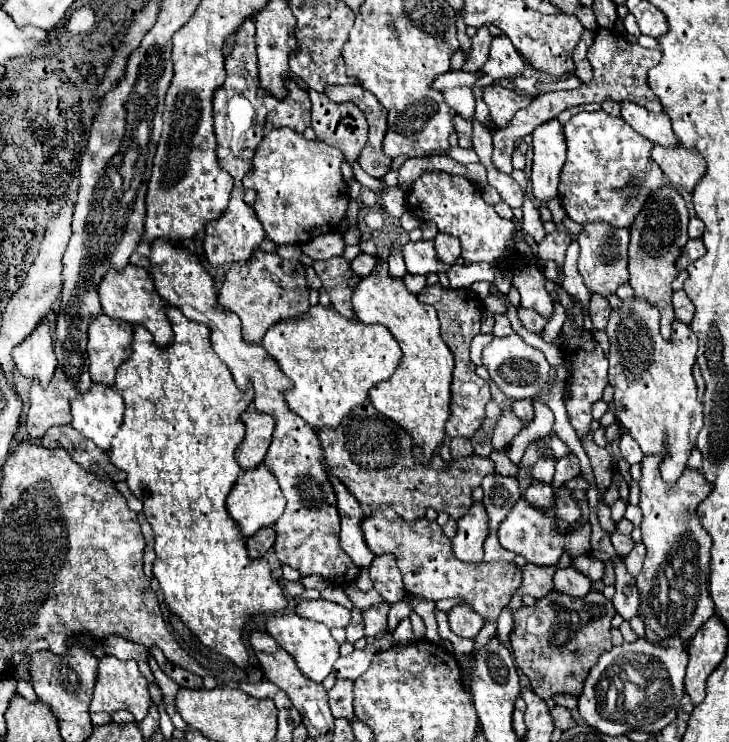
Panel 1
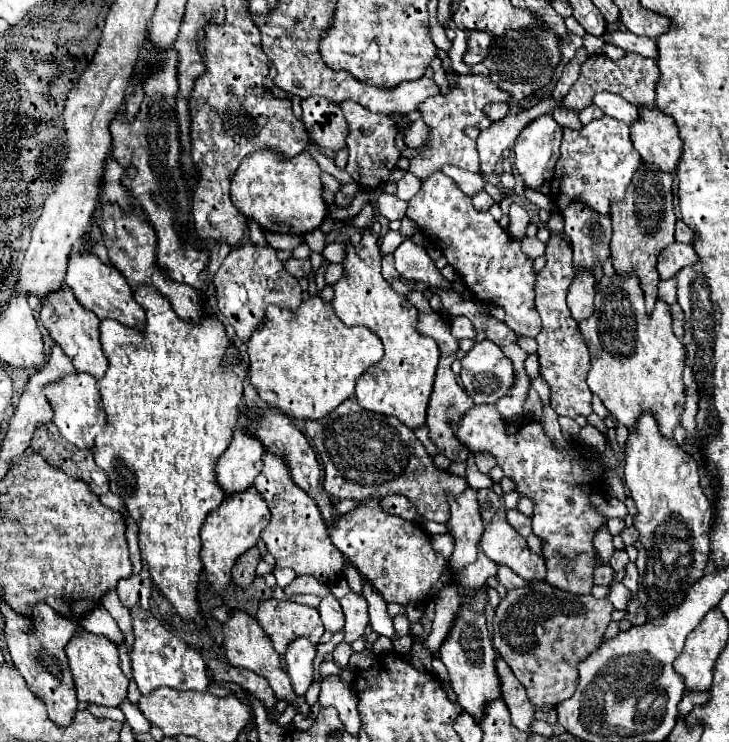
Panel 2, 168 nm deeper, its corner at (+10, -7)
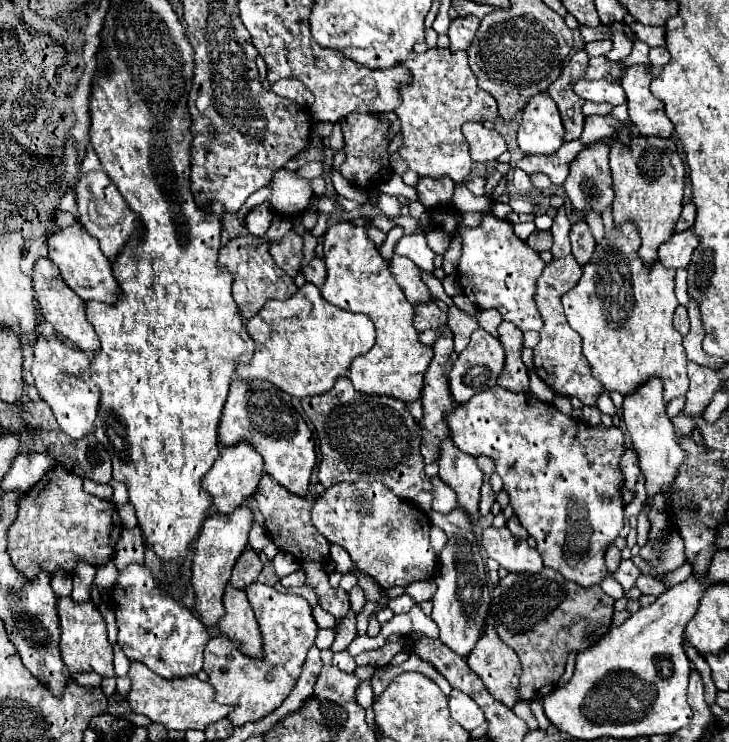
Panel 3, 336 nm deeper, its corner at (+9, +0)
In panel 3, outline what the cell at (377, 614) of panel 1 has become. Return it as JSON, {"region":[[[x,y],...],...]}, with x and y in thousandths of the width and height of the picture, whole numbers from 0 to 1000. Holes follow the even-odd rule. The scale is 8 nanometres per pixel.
{"region":[[[480,819],[477,827],[469,833],[469,841],[461,849],[461,863],[455,868],[455,879],[469,879],[477,873],[477,868],[488,860],[491,849],[488,849],[488,825]]]}

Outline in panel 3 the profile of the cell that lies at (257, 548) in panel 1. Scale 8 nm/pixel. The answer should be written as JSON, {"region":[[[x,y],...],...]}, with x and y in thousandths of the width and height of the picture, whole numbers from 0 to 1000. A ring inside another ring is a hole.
{"region":[[[337,739],[337,741],[329,747],[329,752],[324,755],[324,760],[321,760],[316,787],[318,787],[321,792],[335,795],[335,792],[343,790],[346,784],[351,784],[357,768],[359,768],[359,757],[357,757],[354,747],[351,747],[348,741]]]}

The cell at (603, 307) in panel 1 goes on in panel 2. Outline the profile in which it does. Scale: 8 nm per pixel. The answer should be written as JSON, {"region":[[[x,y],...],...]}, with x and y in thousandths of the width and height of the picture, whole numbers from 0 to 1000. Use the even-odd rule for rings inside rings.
{"region":[[[789,365],[789,376],[781,384],[778,414],[789,433],[800,433],[813,425],[813,400],[816,400],[816,373],[811,365]]]}

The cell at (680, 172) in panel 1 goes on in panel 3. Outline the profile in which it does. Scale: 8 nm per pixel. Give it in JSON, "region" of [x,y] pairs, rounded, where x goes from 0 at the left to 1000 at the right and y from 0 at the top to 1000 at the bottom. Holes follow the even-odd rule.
{"region":[[[864,89],[856,94],[850,116],[859,121],[864,162],[875,173],[878,183],[922,186],[925,167],[914,156],[908,135],[894,129],[892,108],[894,102],[881,89]]]}

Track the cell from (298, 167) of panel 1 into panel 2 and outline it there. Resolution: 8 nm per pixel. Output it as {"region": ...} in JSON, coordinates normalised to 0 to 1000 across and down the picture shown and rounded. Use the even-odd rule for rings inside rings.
{"region":[[[355,201],[331,217],[317,244],[317,268],[322,279],[339,295],[353,298],[361,311],[416,319],[435,309],[449,290],[449,276],[440,265],[443,249],[438,236],[440,228],[421,204],[402,214],[391,214],[372,201]]]}

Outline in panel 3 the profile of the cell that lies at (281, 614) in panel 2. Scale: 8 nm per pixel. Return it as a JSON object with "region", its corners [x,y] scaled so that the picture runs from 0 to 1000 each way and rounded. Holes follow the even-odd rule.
{"region":[[[357,784],[343,787],[337,801],[359,849],[362,887],[351,889],[335,884],[332,879],[326,879],[326,868],[313,865],[313,860],[307,857],[288,860],[280,879],[280,906],[288,911],[285,919],[296,930],[296,943],[302,949],[324,951],[324,957],[316,960],[316,970],[321,978],[351,973],[390,946],[390,941],[403,927],[409,906],[414,906],[420,879],[431,868],[436,854],[436,841],[420,806],[406,801],[384,801],[373,790]]]}

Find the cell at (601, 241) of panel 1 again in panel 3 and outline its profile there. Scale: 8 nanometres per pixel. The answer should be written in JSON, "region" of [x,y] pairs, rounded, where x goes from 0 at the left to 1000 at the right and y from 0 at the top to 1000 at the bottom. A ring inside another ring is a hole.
{"region":[[[815,194],[785,216],[774,256],[785,280],[798,291],[804,291],[804,283],[815,283],[826,291],[826,286],[840,278],[842,259],[834,226],[834,199],[829,194]]]}

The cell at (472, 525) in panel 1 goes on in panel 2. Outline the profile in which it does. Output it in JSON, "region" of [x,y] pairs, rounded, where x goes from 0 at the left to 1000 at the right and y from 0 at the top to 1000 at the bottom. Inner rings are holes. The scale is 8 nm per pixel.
{"region":[[[641,656],[632,667],[613,664],[613,678],[619,686],[619,699],[613,702],[613,710],[624,726],[624,743],[616,761],[632,770],[638,761],[654,753],[654,737],[665,708],[657,691],[654,662],[649,656]]]}

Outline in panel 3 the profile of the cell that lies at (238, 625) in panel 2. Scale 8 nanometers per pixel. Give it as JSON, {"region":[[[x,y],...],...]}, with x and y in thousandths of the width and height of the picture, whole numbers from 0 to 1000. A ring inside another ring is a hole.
{"region":[[[313,787],[310,798],[307,798],[307,819],[310,819],[310,827],[299,838],[302,854],[313,857],[313,863],[324,865],[326,873],[337,884],[357,887],[362,881],[359,854],[357,854],[351,830],[346,825],[346,817],[337,806],[337,798],[324,795]]]}

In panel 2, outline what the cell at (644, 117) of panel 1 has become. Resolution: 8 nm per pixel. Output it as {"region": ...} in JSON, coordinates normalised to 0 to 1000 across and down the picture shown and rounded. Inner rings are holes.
{"region":[[[816,125],[813,128],[813,142],[819,142],[830,155],[849,160],[860,168],[874,163],[874,144],[863,136],[857,136],[855,131],[844,128],[844,125]]]}

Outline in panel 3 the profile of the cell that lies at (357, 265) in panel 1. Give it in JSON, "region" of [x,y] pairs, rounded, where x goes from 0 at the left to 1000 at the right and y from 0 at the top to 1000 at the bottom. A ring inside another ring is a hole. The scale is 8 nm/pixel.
{"region":[[[431,348],[420,361],[414,361],[417,372],[422,380],[433,383],[436,388],[447,380],[447,356],[444,356],[444,348]]]}

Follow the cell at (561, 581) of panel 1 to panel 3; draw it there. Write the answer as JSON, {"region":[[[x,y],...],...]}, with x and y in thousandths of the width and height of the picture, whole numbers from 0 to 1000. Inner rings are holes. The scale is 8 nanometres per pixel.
{"region":[[[686,520],[658,528],[656,534],[647,534],[642,542],[631,544],[615,561],[615,577],[620,582],[620,596],[634,609],[645,615],[667,612],[680,623],[680,636],[700,666],[705,693],[713,698],[724,720],[733,722],[735,741],[746,752],[749,765],[768,771],[776,782],[801,792],[823,787],[826,779],[834,776],[829,744],[848,722],[856,698],[856,677],[848,666],[848,655],[856,647],[848,631],[856,606],[856,585],[850,577],[807,574],[801,569],[790,569],[782,561],[765,555],[757,544],[741,542],[730,531],[705,531]]]}

